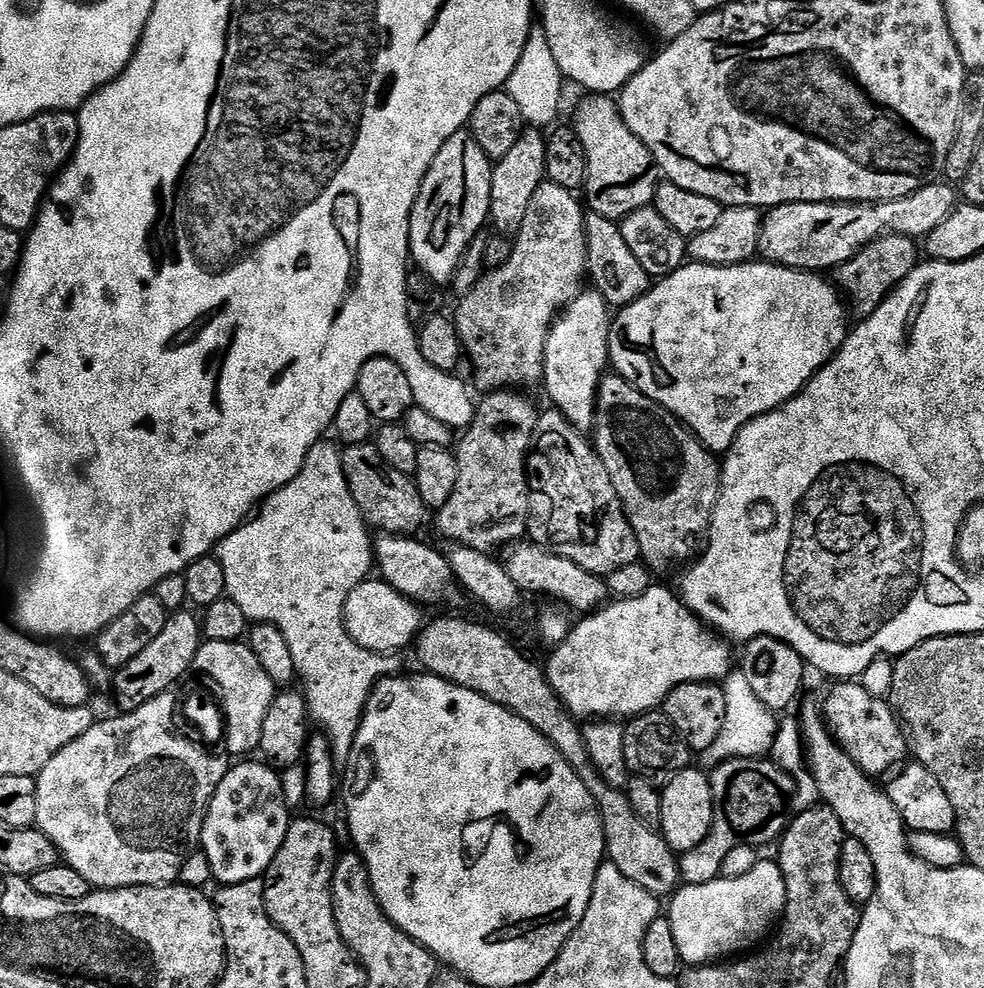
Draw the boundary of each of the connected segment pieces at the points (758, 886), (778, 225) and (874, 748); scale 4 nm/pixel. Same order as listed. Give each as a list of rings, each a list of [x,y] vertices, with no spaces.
[[[761,858],[754,870],[742,874],[742,878],[684,884],[671,897],[672,905],[669,908],[667,905],[666,915],[670,926],[674,926],[681,961],[688,966],[708,966],[721,958],[731,957],[728,956],[731,952],[744,954],[755,949],[755,944],[777,927],[787,901],[786,882],[779,863],[775,859]]]
[[[937,182],[927,184],[909,196],[897,200],[884,200],[880,204],[815,204],[814,202],[798,202],[783,204],[777,208],[767,209],[760,221],[760,251],[759,255],[767,263],[781,264],[783,268],[797,268],[800,272],[827,273],[835,270],[847,260],[853,260],[870,242],[880,236],[895,234],[913,238],[927,238],[936,226],[949,218],[958,205],[958,192],[951,183]]]
[[[858,682],[833,684],[836,685],[829,690],[824,700],[822,715],[847,756],[873,778],[887,777],[893,770],[899,769],[909,759],[910,745],[907,731],[900,723],[896,709],[887,699],[870,694],[870,690]]]

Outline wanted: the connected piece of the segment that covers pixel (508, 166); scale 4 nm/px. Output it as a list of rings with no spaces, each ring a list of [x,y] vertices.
[[[528,126],[521,132],[518,142],[514,142],[514,146],[507,152],[506,158],[495,161],[492,170],[492,181],[490,182],[490,210],[488,215],[491,227],[496,227],[495,231],[499,235],[512,238],[519,232],[522,226],[522,218],[526,218],[526,210],[530,210],[531,199],[534,198],[538,186],[545,183],[546,180],[544,167],[546,166],[547,145],[545,133],[539,127]]]

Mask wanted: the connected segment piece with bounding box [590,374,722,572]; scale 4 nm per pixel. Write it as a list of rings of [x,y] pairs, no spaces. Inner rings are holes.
[[[615,374],[605,375],[598,386],[596,419],[592,422],[590,436],[606,466],[606,474],[610,474],[610,482],[614,482],[614,490],[618,490],[626,518],[638,538],[643,563],[660,572],[679,560],[691,561],[698,552],[696,536],[703,537],[712,522],[712,511],[720,493],[721,461],[678,417],[665,412],[662,405],[646,398],[646,394]]]

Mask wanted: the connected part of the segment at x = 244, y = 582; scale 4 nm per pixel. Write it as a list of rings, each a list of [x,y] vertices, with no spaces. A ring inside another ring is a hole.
[[[319,440],[310,454],[306,454],[306,462],[296,477],[268,497],[255,515],[222,541],[224,556],[220,565],[226,578],[224,591],[227,599],[235,602],[250,622],[256,623],[257,620],[263,626],[282,630],[294,658],[299,687],[304,701],[308,703],[309,717],[320,723],[319,731],[329,742],[332,759],[337,765],[344,766],[350,758],[370,694],[379,680],[401,671],[401,657],[371,652],[358,646],[344,625],[344,603],[350,590],[369,579],[371,572],[368,571],[373,571],[374,542],[370,536],[368,538],[370,529],[354,502],[354,494],[350,494],[350,486],[342,470],[341,449],[336,449],[330,440]]]

